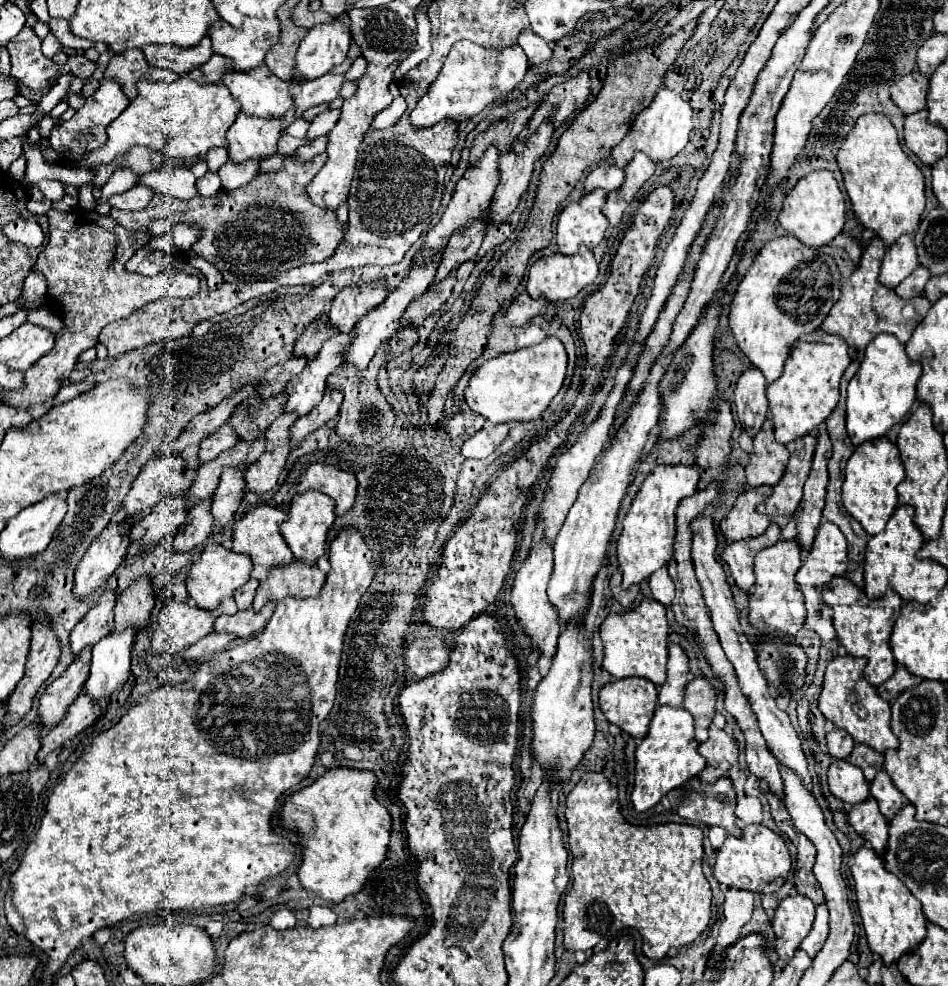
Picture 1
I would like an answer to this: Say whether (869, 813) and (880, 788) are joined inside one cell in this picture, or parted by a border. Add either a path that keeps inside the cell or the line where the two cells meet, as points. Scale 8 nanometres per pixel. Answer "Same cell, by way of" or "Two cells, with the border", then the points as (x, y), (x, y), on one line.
Two cells, with the border (870, 795), (875, 800), (877, 800), (879, 810), (887, 817), (888, 821)

